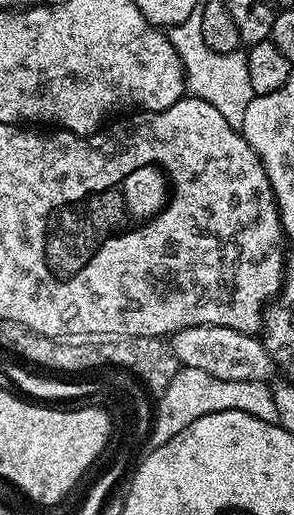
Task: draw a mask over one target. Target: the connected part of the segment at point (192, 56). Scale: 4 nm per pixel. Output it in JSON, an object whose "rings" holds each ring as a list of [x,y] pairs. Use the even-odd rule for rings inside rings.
{"rings":[[[192,16],[181,25],[173,25],[167,30],[168,41],[174,47],[184,68],[184,83],[191,96],[210,103],[230,127],[242,130],[242,119],[246,119],[246,107],[250,107],[254,96],[250,87],[250,67],[248,58],[241,53],[219,53],[204,42],[204,29],[200,26],[199,16]]]}

